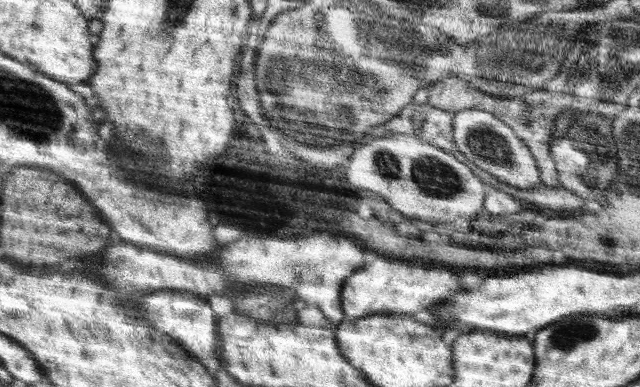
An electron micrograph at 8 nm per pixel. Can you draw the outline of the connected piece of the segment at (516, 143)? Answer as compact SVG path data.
M462 110L454 115L452 137L458 151L474 165L494 175L500 181L506 181L512 187L534 187L544 181L544 174L532 150L514 131L493 112L482 110Z

